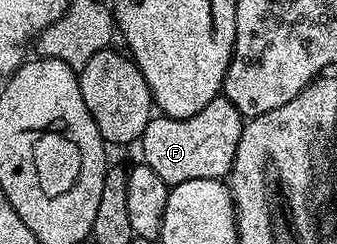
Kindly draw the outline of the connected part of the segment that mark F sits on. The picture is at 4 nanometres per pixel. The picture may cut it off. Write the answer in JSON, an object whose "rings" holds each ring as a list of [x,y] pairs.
{"rings":[[[219,94],[192,118],[172,118],[155,115],[148,122],[140,141],[142,147],[141,163],[152,166],[160,178],[171,186],[180,182],[192,182],[192,178],[222,180],[229,177],[232,162],[236,158],[236,146],[240,146],[240,134],[244,118],[228,102],[228,98]]]}

